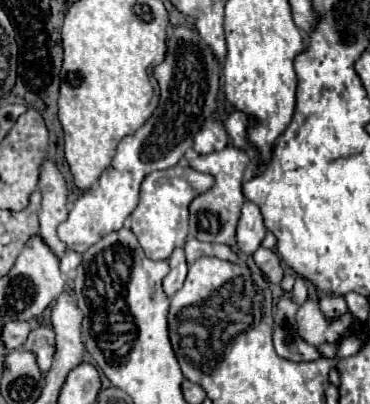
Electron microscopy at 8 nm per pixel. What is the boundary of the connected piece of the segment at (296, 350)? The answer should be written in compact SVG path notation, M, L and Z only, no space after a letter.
M285 294L275 312L275 332L273 332L273 342L275 350L281 358L293 360L293 362L309 362L317 360L319 352L315 346L307 344L299 334L297 334L297 324L295 324L295 312L297 304L291 302L291 294Z

